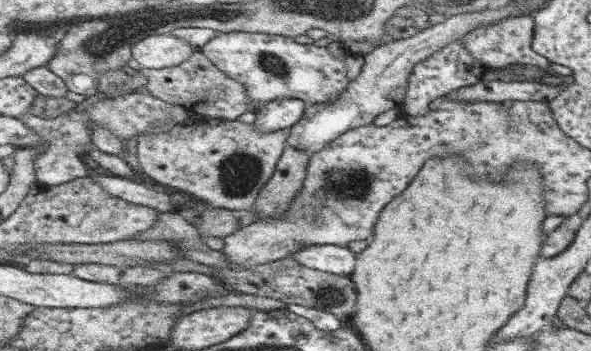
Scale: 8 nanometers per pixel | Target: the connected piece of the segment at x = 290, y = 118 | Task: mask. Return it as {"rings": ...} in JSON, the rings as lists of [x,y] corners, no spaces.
{"rings":[[[276,99],[256,111],[255,128],[266,133],[291,128],[306,113],[309,113],[309,105],[302,99]]]}

